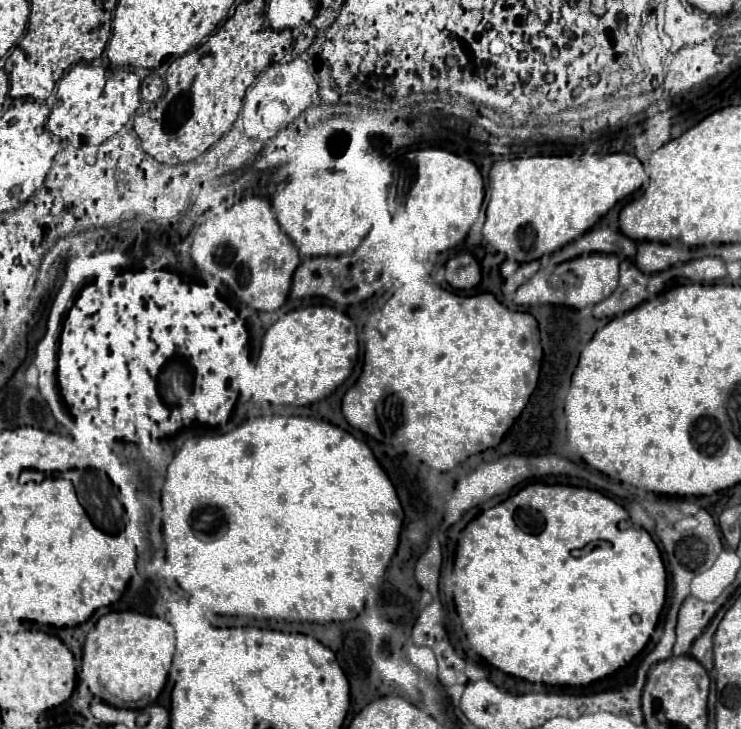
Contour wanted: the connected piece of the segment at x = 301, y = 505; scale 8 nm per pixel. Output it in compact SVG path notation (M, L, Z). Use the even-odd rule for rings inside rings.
M258 416L244 422L232 432L220 436L196 436L188 438L180 452L168 466L166 482L162 486L162 534L168 558L168 570L174 580L192 598L202 602L206 608L224 616L254 616L254 618L280 618L300 622L340 622L356 618L364 608L364 598L370 588L376 588L384 580L384 572L396 554L398 534L402 528L402 506L396 490L374 458L372 450L354 438L350 432L316 418L300 416Z

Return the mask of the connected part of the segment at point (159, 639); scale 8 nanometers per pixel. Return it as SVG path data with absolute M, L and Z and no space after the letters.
M108 612L100 616L94 630L88 632L82 648L82 672L86 676L86 682L94 696L102 698L104 702L118 706L118 708L132 708L142 710L156 702L158 694L162 692L166 684L166 676L170 670L174 654L174 628L158 618L158 616L146 616L138 612Z

